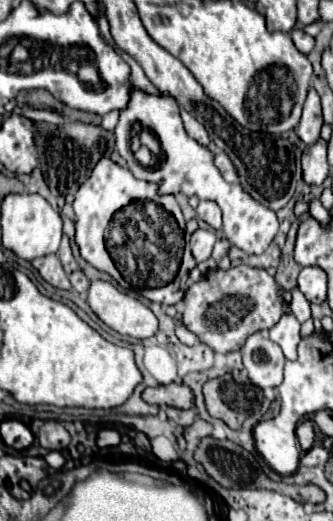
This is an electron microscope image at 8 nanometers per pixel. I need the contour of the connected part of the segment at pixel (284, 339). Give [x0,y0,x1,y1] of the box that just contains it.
[270,316,300,360]

